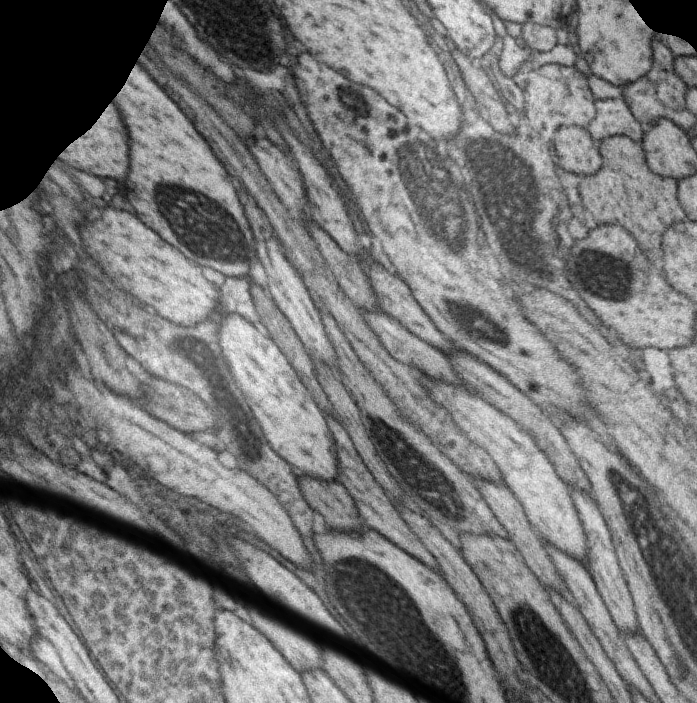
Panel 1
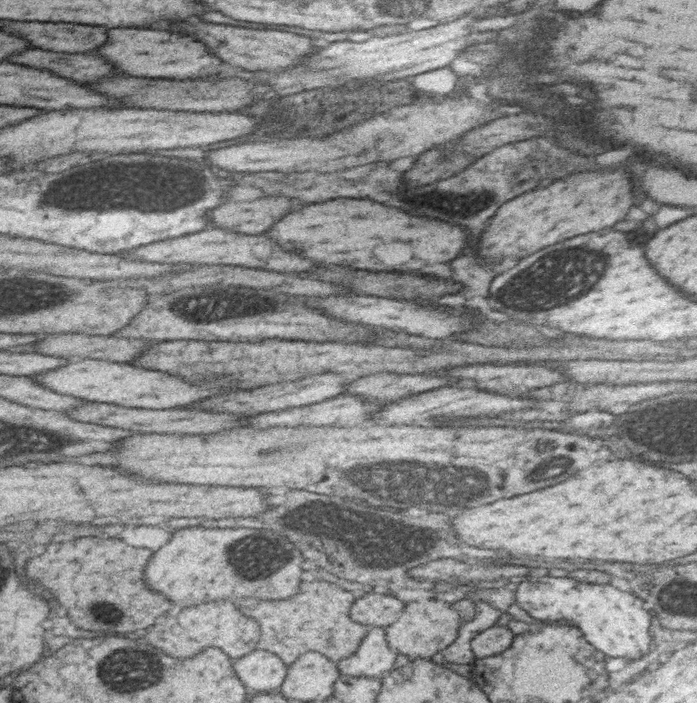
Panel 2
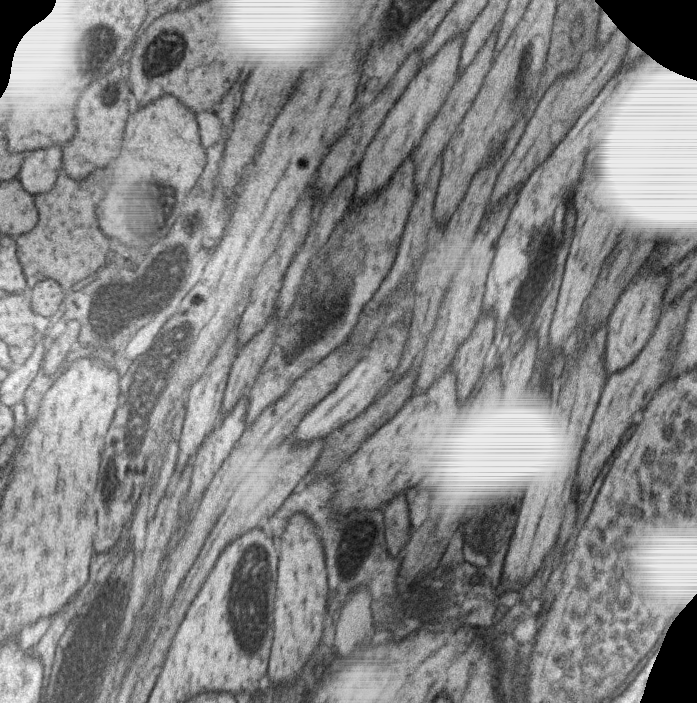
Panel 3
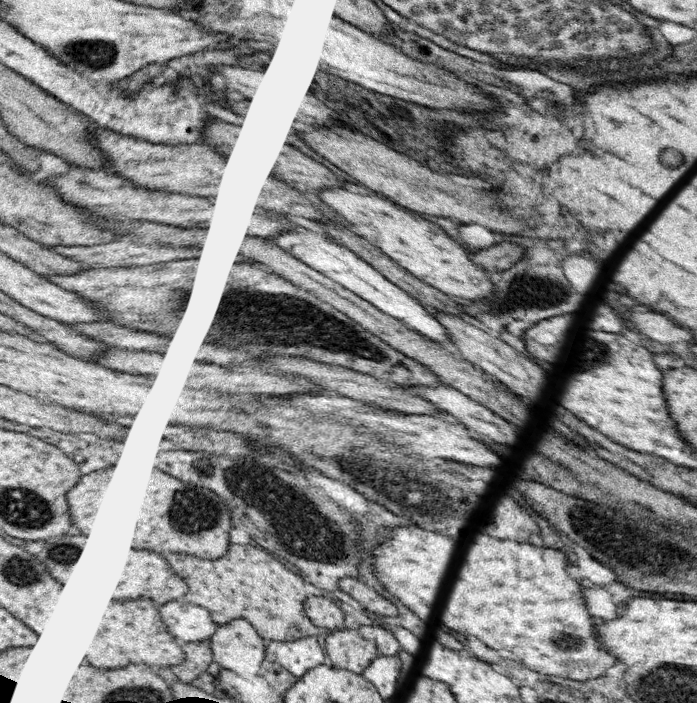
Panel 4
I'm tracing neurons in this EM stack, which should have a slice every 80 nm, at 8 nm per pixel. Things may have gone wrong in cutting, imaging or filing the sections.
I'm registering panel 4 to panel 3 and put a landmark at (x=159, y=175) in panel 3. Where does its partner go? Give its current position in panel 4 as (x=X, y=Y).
(x=171, y=506)

